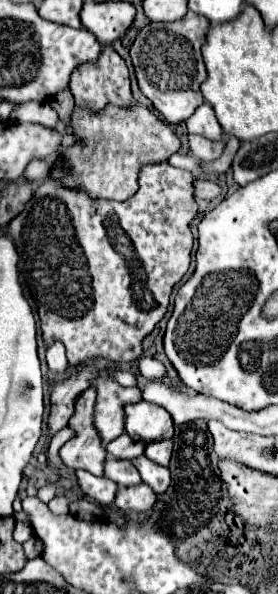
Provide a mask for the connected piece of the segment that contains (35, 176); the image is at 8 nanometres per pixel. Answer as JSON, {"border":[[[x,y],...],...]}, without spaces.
{"border":[[[32,160],[26,168],[26,172],[22,174],[22,178],[30,180],[30,182],[38,182],[42,178],[46,178],[50,174],[50,162],[48,160]]]}

